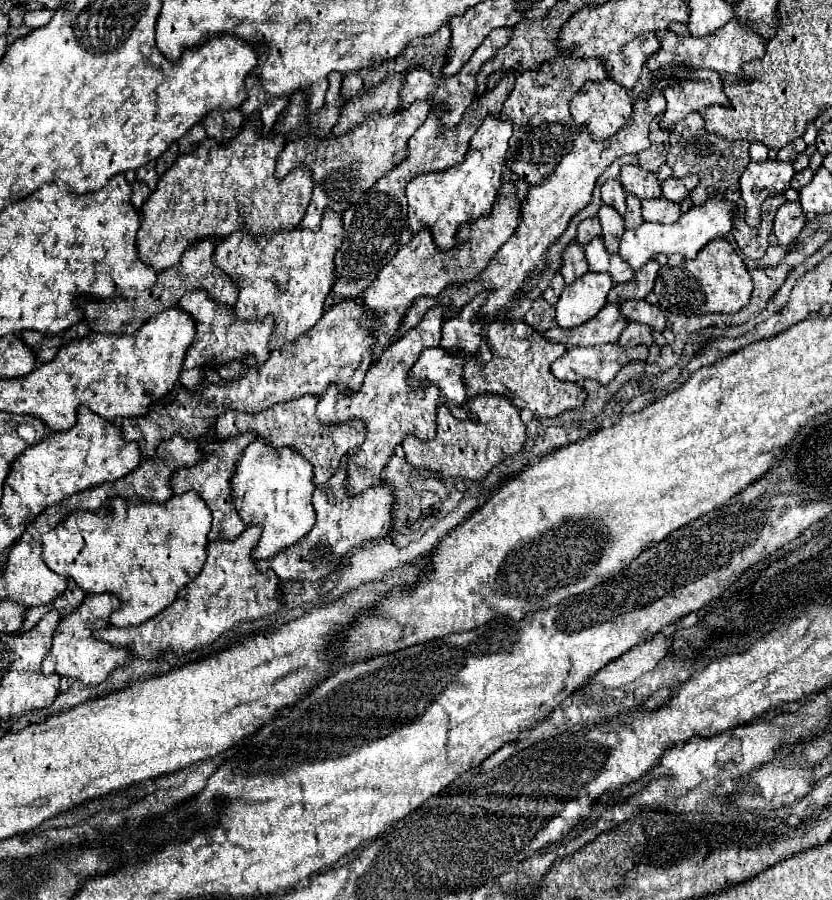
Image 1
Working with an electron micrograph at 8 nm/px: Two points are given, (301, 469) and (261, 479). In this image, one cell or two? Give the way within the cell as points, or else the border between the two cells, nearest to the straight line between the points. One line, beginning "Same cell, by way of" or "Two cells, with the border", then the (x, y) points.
Same cell, by way of (303, 479)

